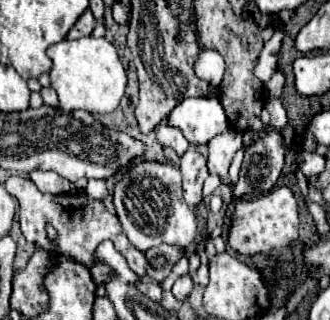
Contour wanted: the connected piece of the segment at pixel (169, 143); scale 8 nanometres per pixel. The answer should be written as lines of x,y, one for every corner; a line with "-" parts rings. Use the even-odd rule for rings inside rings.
161,123
161,125
155,129
155,133
157,133
157,141
159,141
163,147
175,149
179,155
183,155
183,153
187,151
187,147
189,147
189,143
187,143
185,135
181,133
181,129
177,129
177,127
169,125
169,123

